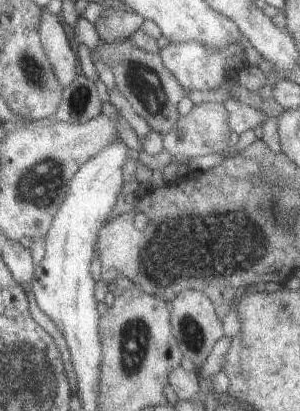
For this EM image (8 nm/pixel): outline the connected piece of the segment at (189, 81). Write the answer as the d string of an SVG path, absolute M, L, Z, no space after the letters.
M182 42L182 44L166 44L162 50L158 50L160 60L164 62L164 66L168 68L168 72L176 78L176 82L186 90L208 90L214 92L220 84L224 84L228 80L230 68L228 64L232 60L240 60L242 64L246 64L244 60L244 46L242 44L228 44L224 48L210 48L206 44L198 44L198 42Z

